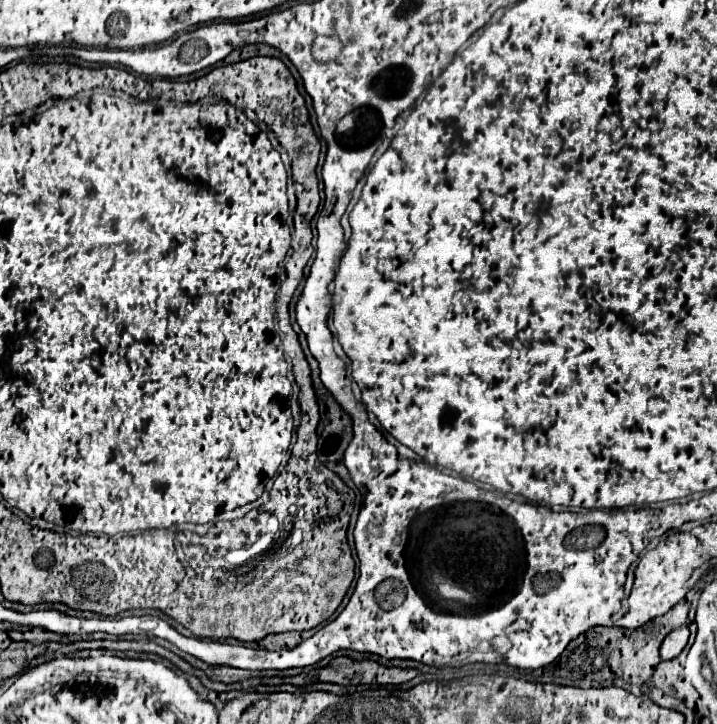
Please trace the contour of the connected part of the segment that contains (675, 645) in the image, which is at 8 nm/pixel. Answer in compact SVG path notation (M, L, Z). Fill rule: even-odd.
M684 625L684 627L678 627L678 629L672 629L672 631L666 635L666 639L664 639L662 647L660 647L662 659L672 659L672 657L676 657L676 655L686 647L688 637L690 637L690 631L688 631L686 625Z

